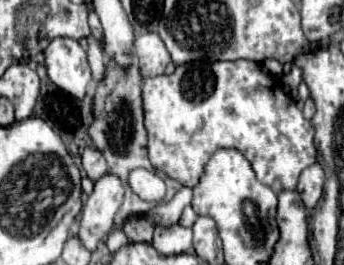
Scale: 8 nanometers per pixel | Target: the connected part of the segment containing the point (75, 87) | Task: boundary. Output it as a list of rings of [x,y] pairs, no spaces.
[[[55,38],[43,54],[51,82],[73,98],[83,98],[91,80],[91,70],[81,44],[71,38]]]

